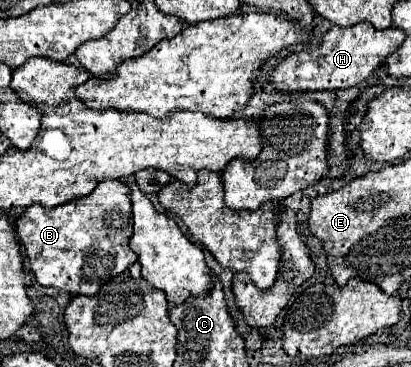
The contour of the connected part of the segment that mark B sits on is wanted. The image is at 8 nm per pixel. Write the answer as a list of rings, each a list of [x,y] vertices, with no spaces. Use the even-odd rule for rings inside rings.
[[[108,178],[92,194],[74,202],[44,208],[30,206],[16,220],[16,232],[40,286],[60,288],[72,296],[94,296],[110,278],[132,266],[138,256],[130,250],[132,202],[124,180]]]

